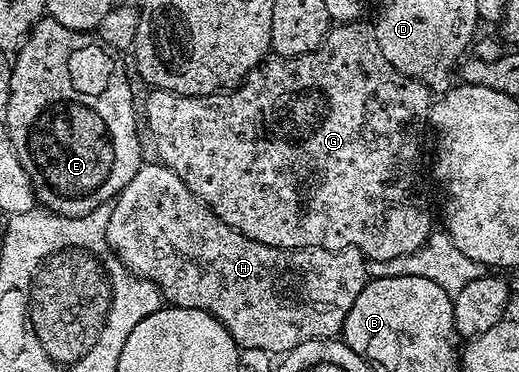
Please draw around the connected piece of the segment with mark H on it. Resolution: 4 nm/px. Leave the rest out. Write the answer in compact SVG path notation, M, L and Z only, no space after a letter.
M153 160L150 166L149 163L142 164L135 172L135 176L131 176L128 184L113 199L107 222L107 240L117 259L127 269L132 270L138 278L150 278L161 290L162 299L168 305L195 308L196 310L207 312L211 316L218 318L225 325L229 335L237 341L241 350L259 348L267 351L271 356L284 356L299 344L303 344L312 338L337 338L345 329L347 312L351 312L351 308L355 304L355 296L359 296L359 292L363 292L367 281L367 275L365 275L367 259L357 247L349 246L345 250L323 250L320 248L284 250L283 248L268 246L259 240L251 240L243 232L231 228L215 212L211 212L211 208L203 200L199 200L194 196L191 188L187 188L187 184L183 184L183 180L179 180L179 176L175 176L175 172L171 172L171 168L162 166L160 161L157 160Z

